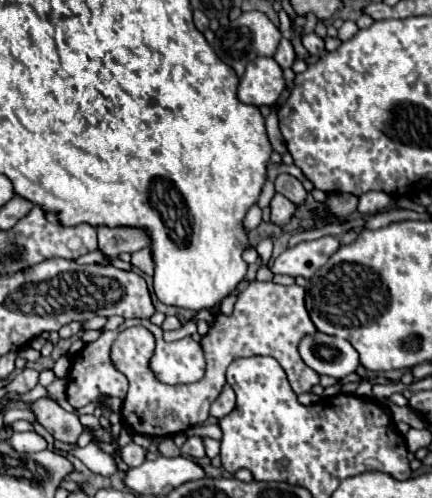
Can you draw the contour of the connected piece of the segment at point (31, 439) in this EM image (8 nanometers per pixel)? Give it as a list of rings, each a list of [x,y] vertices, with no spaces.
[[[15,433],[9,443],[17,449],[17,451],[27,451],[27,453],[33,453],[33,451],[43,451],[47,449],[47,441],[37,435],[37,433]]]

